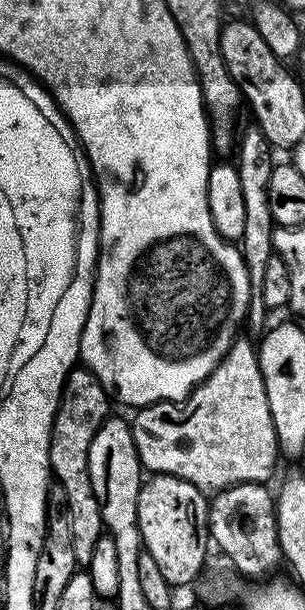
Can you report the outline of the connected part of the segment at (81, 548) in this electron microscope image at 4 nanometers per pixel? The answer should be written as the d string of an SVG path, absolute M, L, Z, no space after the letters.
M84 365L74 366L65 378L50 431L49 469L52 478L61 483L67 493L71 541L75 545L77 562L81 565L89 564L95 553L95 541L103 534L101 510L95 497L95 489L91 489L87 461L91 453L91 441L95 441L95 433L99 433L106 419L110 418L109 399L111 400L110 392L95 372Z

